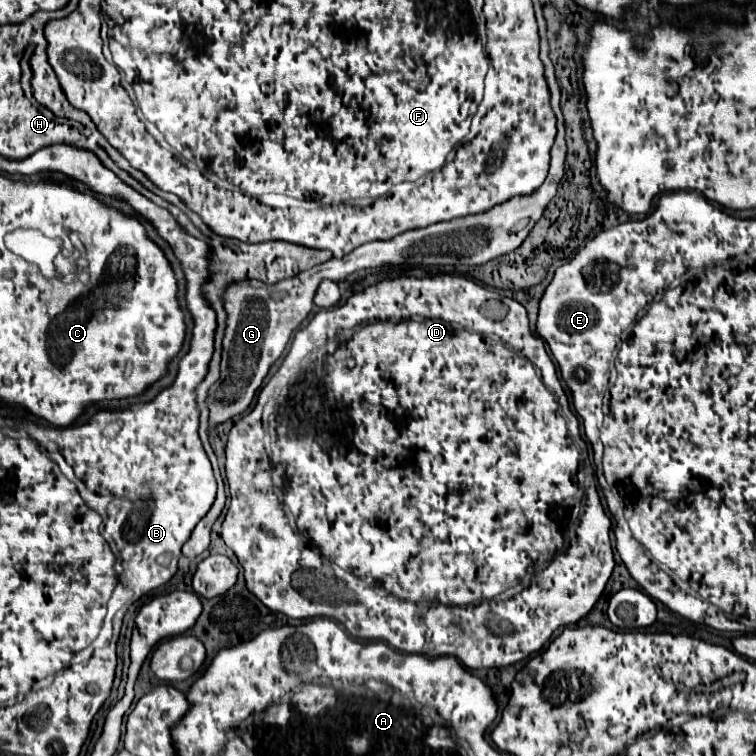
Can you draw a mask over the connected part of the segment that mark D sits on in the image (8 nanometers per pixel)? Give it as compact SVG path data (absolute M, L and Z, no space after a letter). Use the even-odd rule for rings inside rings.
M437 273L436 276L426 276L426 278L414 278L414 276L400 276L400 278L392 278L392 280L382 280L374 286L368 286L366 290L352 294L342 306L330 308L330 310L320 310L310 322L308 326L304 326L302 330L296 332L290 352L286 354L282 366L277 373L270 379L266 385L271 385L274 389L274 408L268 416L268 428L264 430L264 416L262 416L262 408L266 402L266 396L260 396L256 408L252 412L242 416L230 430L228 434L228 444L226 444L226 480L230 486L230 506L226 512L226 518L222 522L222 540L224 544L236 554L242 570L244 570L244 578L246 578L246 586L248 590L262 602L266 604L270 610L280 612L288 618L294 620L306 620L306 618L332 618L338 620L340 624L346 626L346 630L354 636L355 639L372 640L372 642L388 642L388 646L396 646L396 650L404 650L410 654L422 654L426 658L440 658L440 656L454 656L456 660L460 660L466 668L472 670L480 670L480 668L500 668L500 666L510 666L514 662L520 662L536 652L542 650L542 646L550 640L550 636L568 624L576 624L580 618L584 618L594 604L598 602L598 598L604 592L604 586L616 566L614 562L614 554L612 554L612 544L610 544L610 518L606 516L604 508L598 498L598 492L594 492L594 496L590 498L590 504L586 504L584 514L582 514L582 488L578 484L578 466L580 466L580 452L574 446L572 438L568 436L568 426L566 420L560 416L558 408L560 404L556 402L556 392L564 392L561 382L557 375L557 370L554 368L554 362L550 360L550 356L546 354L544 348L544 340L540 336L536 336L530 330L530 320L528 320L528 312L526 308L514 300L508 298L504 294L500 294L498 290L490 290L470 278L464 276L452 276L448 273ZM282 484L282 502L288 506L290 514L296 520L296 530L290 528L288 524L288 516L282 510L282 504L278 500L278 486ZM334 586L344 586L344 590L350 594L350 600L344 602L340 600L332 588ZM492 650L508 650L508 654L496 654L496 658L492 658Z

